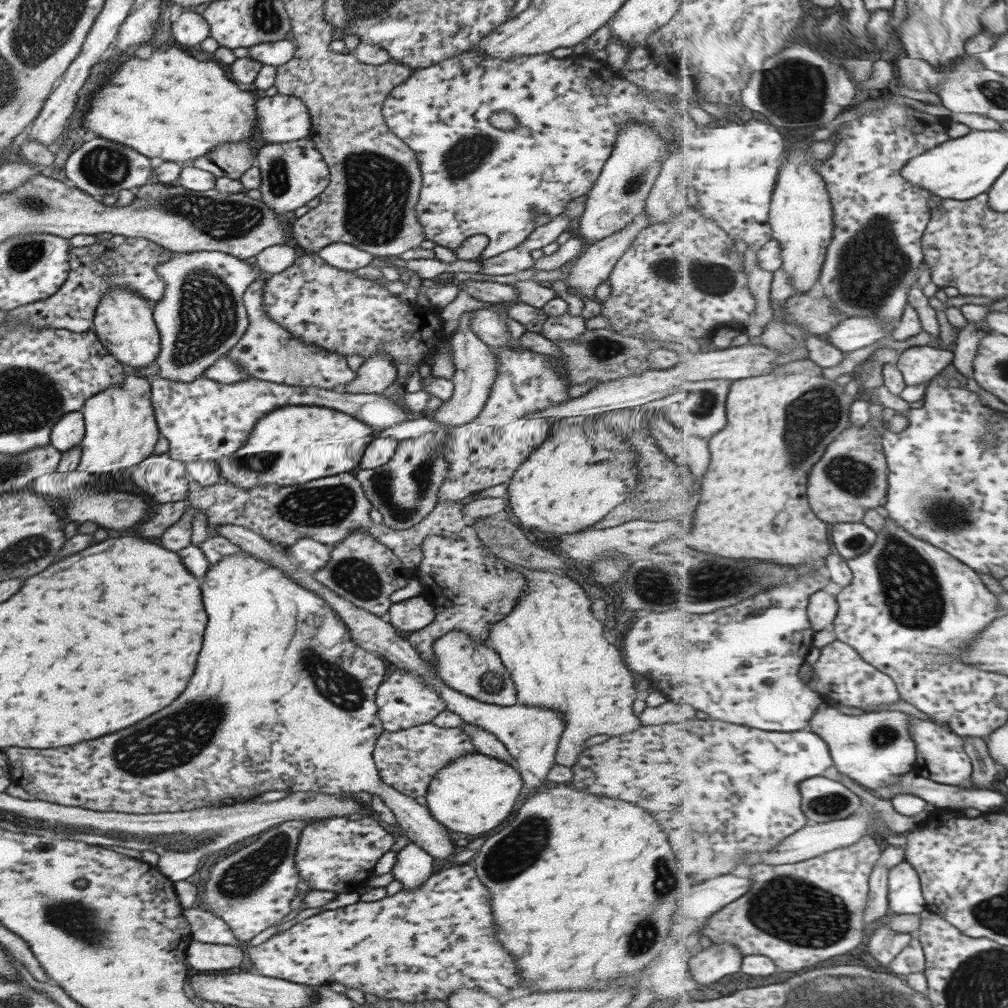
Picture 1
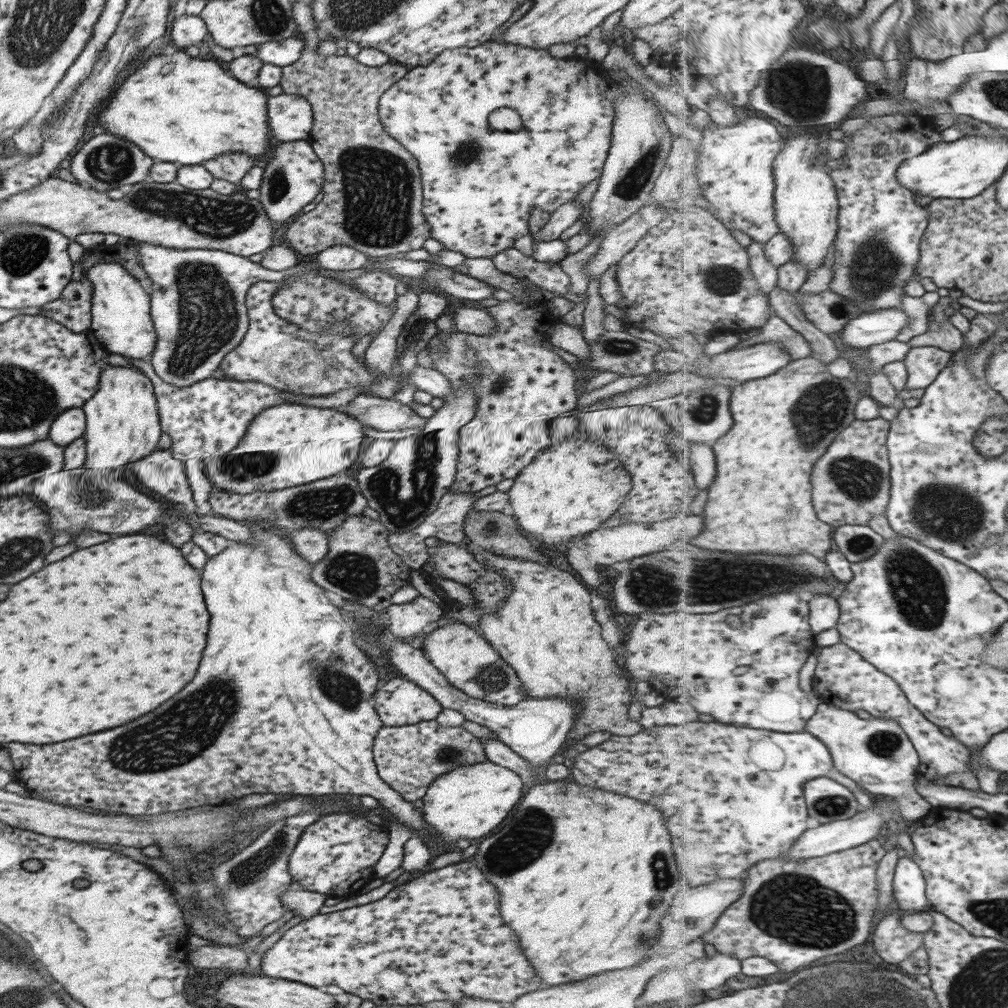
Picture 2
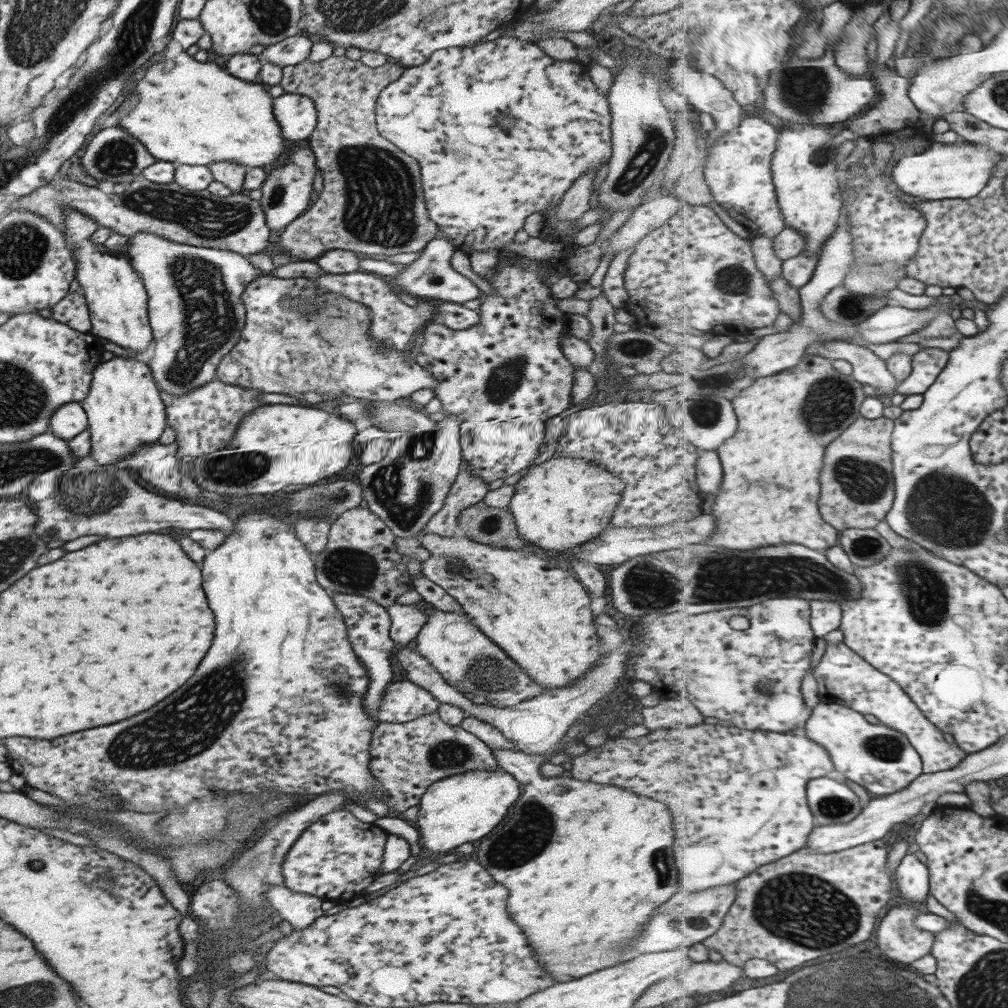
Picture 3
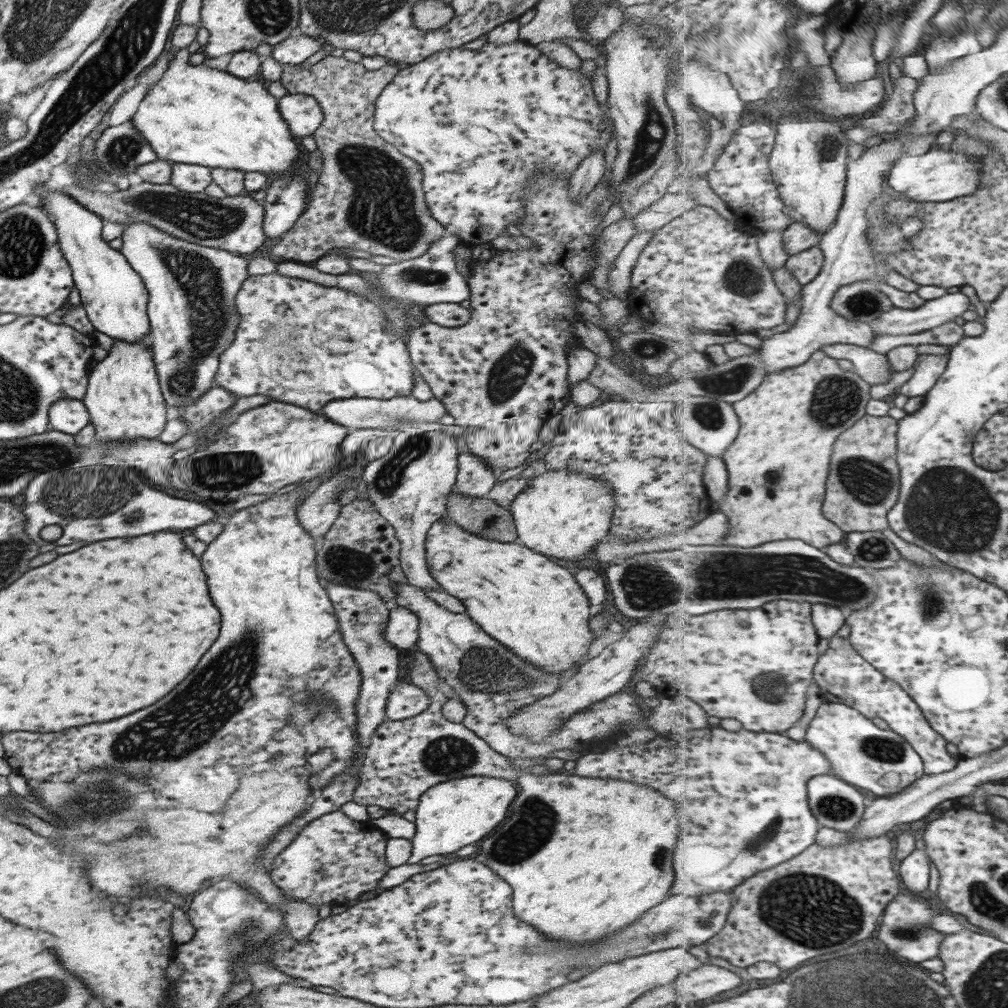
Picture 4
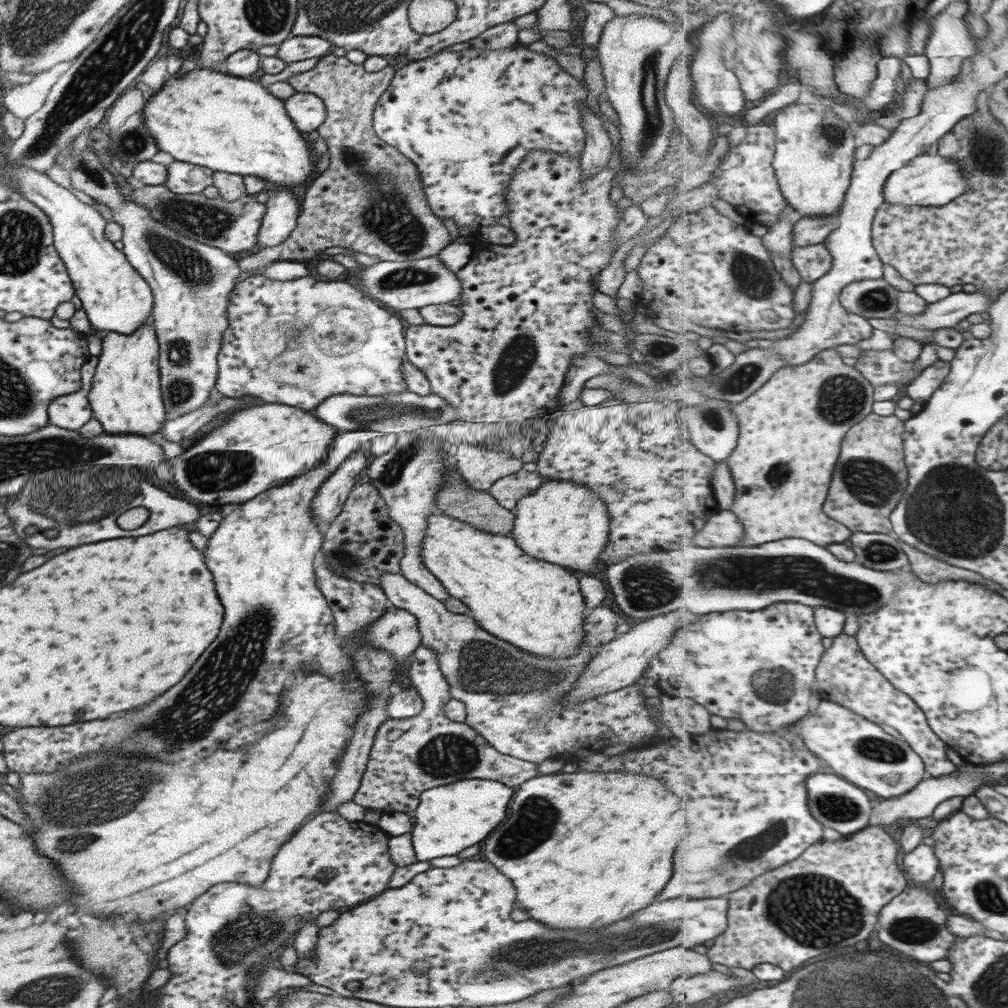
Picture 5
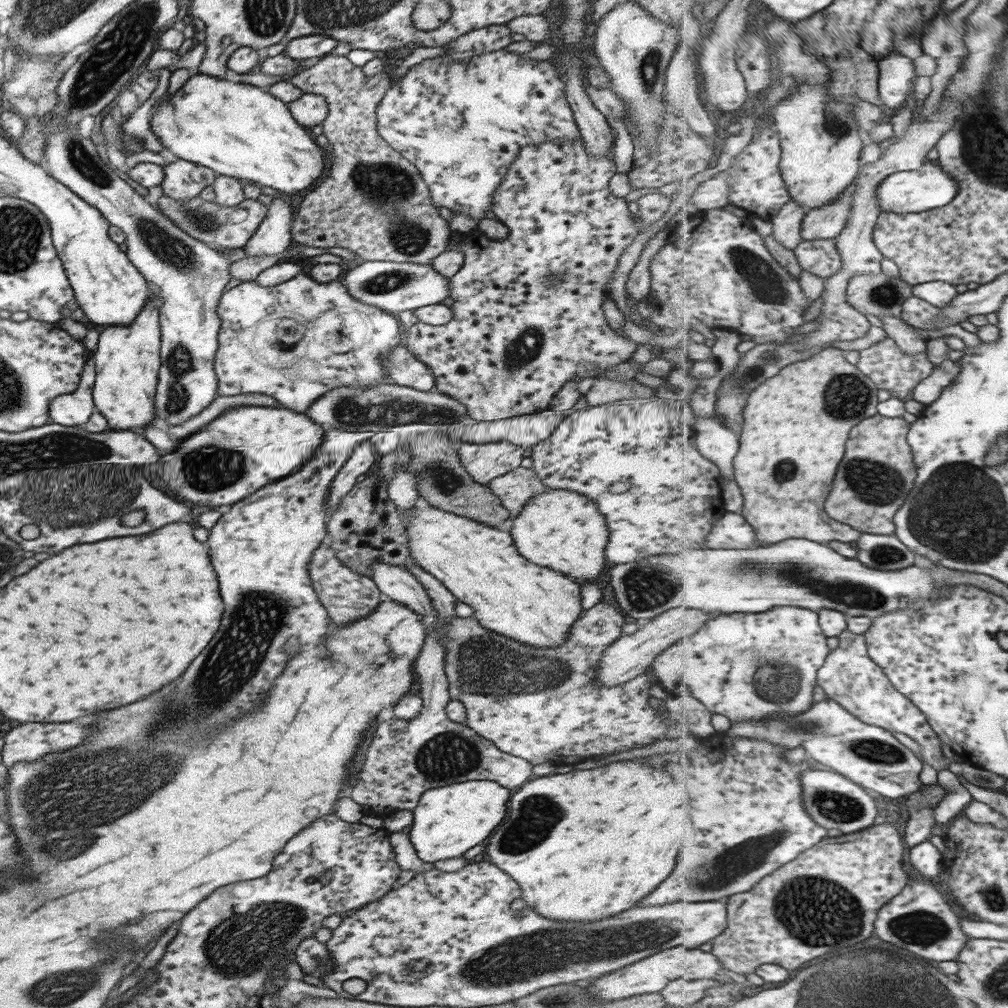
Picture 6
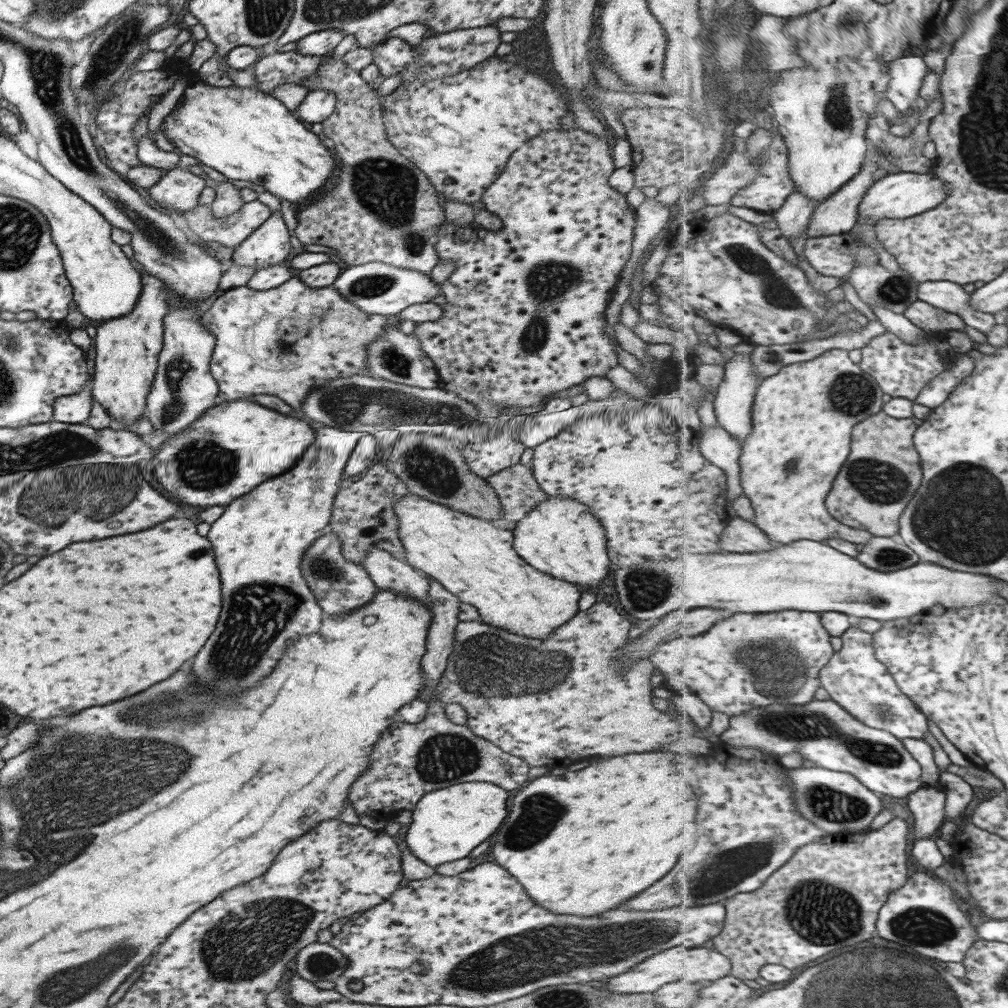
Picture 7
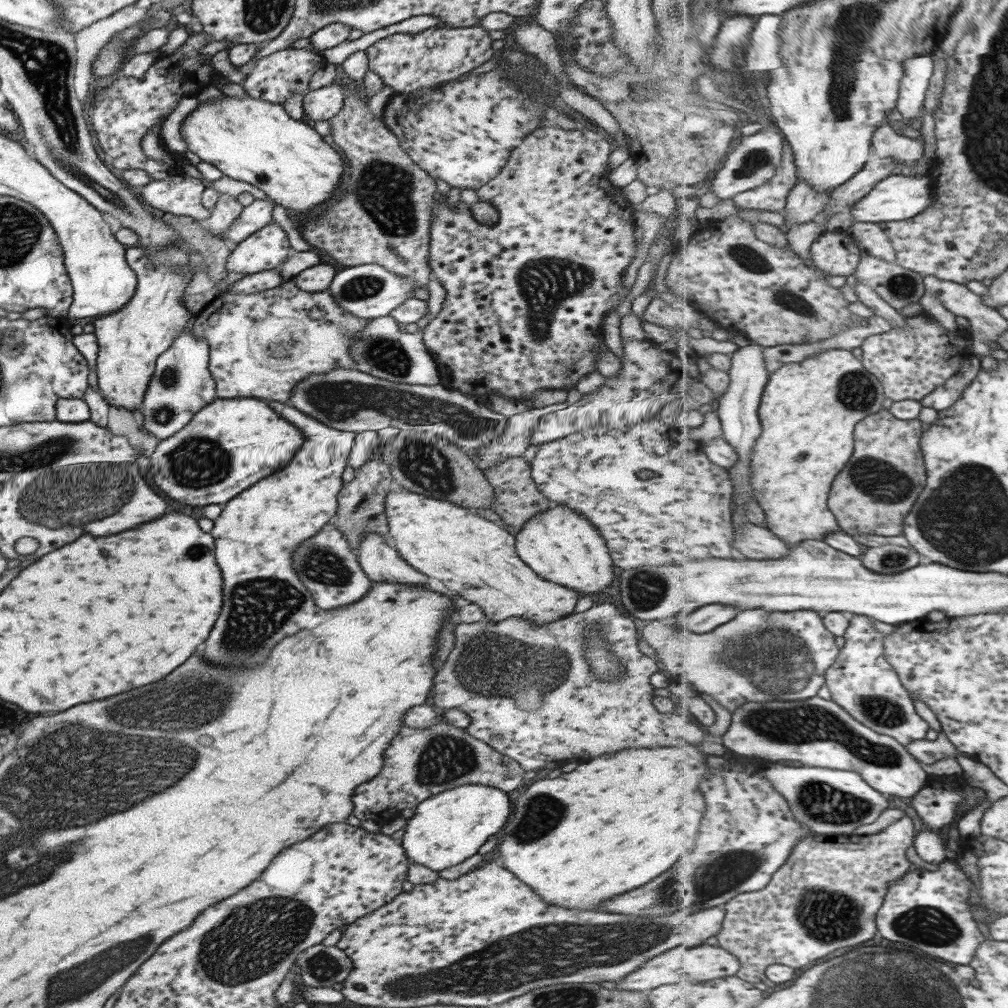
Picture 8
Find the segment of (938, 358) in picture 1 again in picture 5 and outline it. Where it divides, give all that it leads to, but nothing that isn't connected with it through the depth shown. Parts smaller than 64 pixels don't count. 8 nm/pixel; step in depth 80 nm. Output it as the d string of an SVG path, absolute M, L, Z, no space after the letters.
M937 359L932 365L924 369L921 376L909 384L904 394L912 400L928 401L943 387L946 382L947 375L950 374L950 362Z

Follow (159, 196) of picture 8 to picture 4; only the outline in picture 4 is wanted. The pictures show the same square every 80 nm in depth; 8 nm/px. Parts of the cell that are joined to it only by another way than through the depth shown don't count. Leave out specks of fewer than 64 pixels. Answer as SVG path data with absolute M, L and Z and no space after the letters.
M173 163L169 184L181 192L201 192L212 182L210 169L199 165Z

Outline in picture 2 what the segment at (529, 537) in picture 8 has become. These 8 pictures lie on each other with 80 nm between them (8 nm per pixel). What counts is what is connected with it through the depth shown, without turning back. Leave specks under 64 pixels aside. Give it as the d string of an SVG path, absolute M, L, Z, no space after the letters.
M572 436L553 447L549 444L514 477L506 493L519 528L552 545L601 528L602 522L626 502L629 488L629 476L621 470L616 454L609 452L602 442Z

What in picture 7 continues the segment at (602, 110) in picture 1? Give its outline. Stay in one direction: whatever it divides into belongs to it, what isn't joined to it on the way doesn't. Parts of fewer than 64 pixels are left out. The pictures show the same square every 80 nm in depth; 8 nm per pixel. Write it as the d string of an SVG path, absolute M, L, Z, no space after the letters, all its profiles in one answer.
M493 54L489 59L484 60L483 62L480 62L479 64L473 64L471 68L468 68L467 70L462 70L461 72L456 72L453 76L445 76L441 78L436 78L435 80L408 80L408 82L403 82L401 85L396 87L389 95L386 95L380 103L381 107L381 116L382 116L382 123L388 138L388 141L392 144L393 147L396 148L397 151L399 151L399 154L401 156L404 156L407 160L410 160L421 172L424 172L424 175L429 179L429 182L432 184L433 188L436 190L436 195L443 194L445 196L445 200L447 199L453 199L457 202L463 202L463 204L471 204L471 202L477 202L477 200L480 200L480 196L482 195L482 192L493 182L497 176L499 176L499 173L503 170L503 167L505 166L505 163L508 161L509 155L520 145L523 144L526 140L529 140L530 138L533 138L534 136L538 135L538 132L541 131L548 131L548 130L562 130L566 131L567 129L563 129L561 125L559 124L559 118L561 116L565 116L566 112L566 106L563 100L563 91L558 91L556 89L556 86L553 84L553 82L548 81L545 77L546 75L539 75L535 72L535 68L525 67L525 65L521 65L520 63L509 63L505 61L499 61L499 56L495 56Z

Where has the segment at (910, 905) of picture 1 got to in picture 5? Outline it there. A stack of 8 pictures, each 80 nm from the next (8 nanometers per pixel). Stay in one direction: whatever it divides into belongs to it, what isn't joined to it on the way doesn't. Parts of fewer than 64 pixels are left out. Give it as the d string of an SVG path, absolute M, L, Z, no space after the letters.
M930 841L921 843L904 857L903 869L915 884L929 886L931 880L941 872L940 860Z

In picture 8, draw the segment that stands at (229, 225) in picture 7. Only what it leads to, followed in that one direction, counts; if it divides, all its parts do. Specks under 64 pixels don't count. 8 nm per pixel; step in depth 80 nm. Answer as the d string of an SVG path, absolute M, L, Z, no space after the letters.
M253 199L251 204L242 207L230 228L223 233L223 239L227 238L236 244L245 240L250 234L272 222L271 210L273 210L271 201Z

